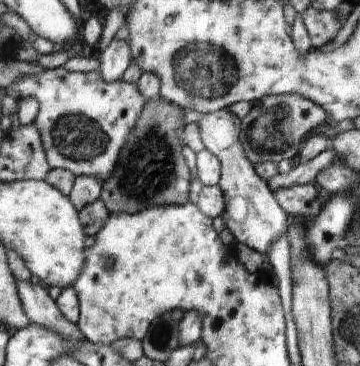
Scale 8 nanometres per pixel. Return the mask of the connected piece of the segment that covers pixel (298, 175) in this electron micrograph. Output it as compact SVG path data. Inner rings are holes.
M333 149L324 150L319 153L314 159L306 163L300 163L294 166L288 173L277 173L276 177L267 182L270 191L274 193L277 189L286 189L293 185L310 184L317 175L328 165L340 162L341 156L338 156Z

